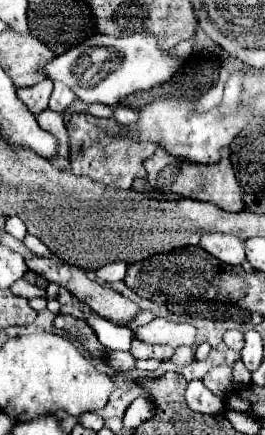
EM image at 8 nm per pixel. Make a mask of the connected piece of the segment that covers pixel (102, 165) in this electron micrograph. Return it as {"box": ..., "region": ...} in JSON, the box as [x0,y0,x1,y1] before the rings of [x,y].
{"box":[66,114,156,188],"region":[[[74,114],[70,118],[70,122],[66,124],[66,128],[68,128],[68,136],[70,136],[70,166],[72,166],[74,174],[88,176],[96,182],[102,182],[102,184],[114,186],[114,188],[130,188],[136,178],[146,178],[144,160],[154,154],[156,144],[152,144],[152,142],[134,142],[134,140],[120,138],[118,132],[122,130],[122,126],[116,120],[96,118],[96,116],[90,116],[90,114]]]}

